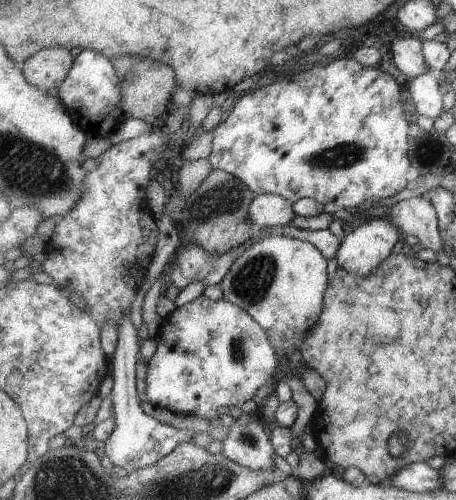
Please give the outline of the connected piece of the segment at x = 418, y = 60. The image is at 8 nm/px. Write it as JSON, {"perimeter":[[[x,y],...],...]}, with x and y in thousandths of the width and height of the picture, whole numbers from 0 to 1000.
{"perimeter":[[[904,68],[897,74],[866,76],[844,98],[853,98],[862,110],[862,122],[871,136],[906,158],[945,138],[932,128],[932,106],[928,106],[930,80]]]}

